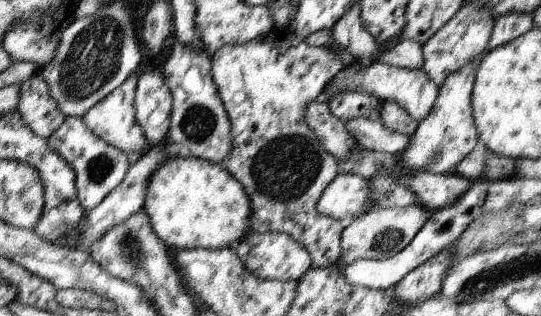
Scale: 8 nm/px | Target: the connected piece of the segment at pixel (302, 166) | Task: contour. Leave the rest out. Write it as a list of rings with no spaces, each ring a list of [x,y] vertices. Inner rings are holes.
[[[272,29],[270,33],[263,34],[253,41],[247,42],[243,45],[226,45],[220,51],[217,51],[211,57],[212,68],[211,75],[216,83],[218,94],[223,102],[225,111],[231,124],[231,149],[227,154],[227,157],[219,164],[225,167],[230,174],[234,175],[234,178],[238,179],[238,182],[242,183],[245,187],[247,194],[251,200],[251,209],[253,210],[253,216],[251,217],[251,230],[254,233],[284,233],[290,235],[296,242],[299,242],[311,256],[311,268],[326,268],[332,267],[340,262],[341,258],[341,234],[346,226],[341,221],[331,219],[326,215],[321,215],[316,210],[316,203],[321,197],[323,190],[338,176],[339,162],[337,158],[330,154],[322,145],[321,140],[317,137],[315,130],[308,126],[305,119],[306,107],[315,102],[316,99],[321,99],[324,87],[330,82],[331,78],[334,78],[345,66],[339,57],[331,50],[331,44],[326,44],[322,47],[312,46],[306,39],[296,36],[286,29]]]

